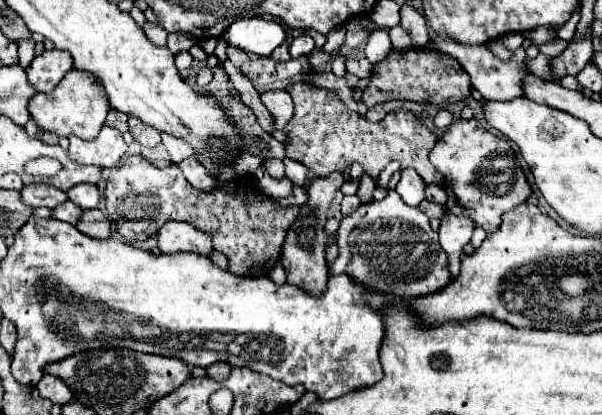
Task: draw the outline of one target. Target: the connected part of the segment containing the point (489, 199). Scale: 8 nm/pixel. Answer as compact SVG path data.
M475 118L455 120L441 140L437 140L429 160L445 176L448 208L459 204L463 210L453 210L453 214L471 216L485 232L493 232L497 224L501 224L501 214L513 210L531 194L531 186L529 182L525 184L525 174L511 142L487 132Z

